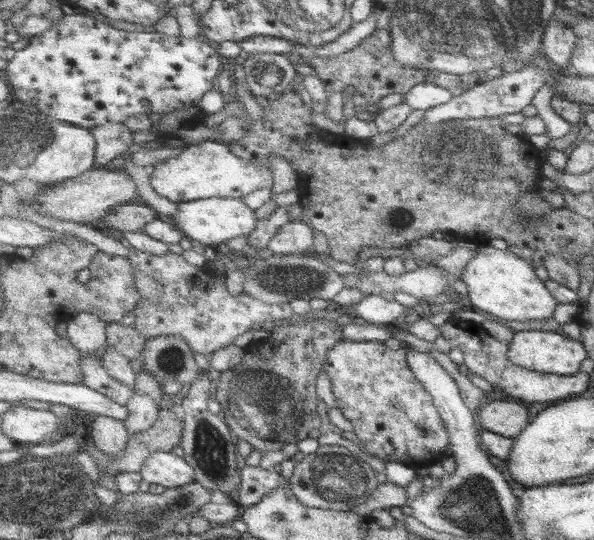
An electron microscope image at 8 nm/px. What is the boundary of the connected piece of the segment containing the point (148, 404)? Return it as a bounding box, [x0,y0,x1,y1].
[126,392,162,435]

